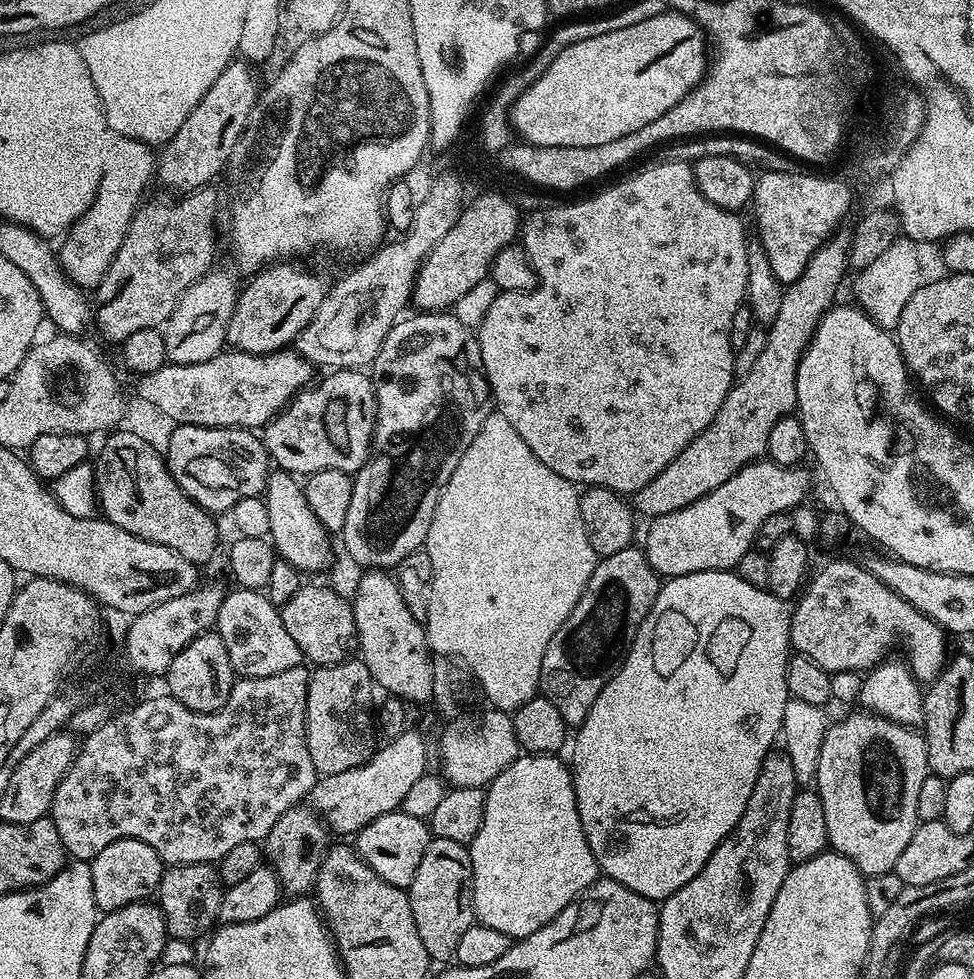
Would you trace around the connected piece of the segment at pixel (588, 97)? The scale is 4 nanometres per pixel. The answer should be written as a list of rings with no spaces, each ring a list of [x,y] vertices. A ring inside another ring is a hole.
[[[663,12],[654,14],[654,18],[648,18],[637,25],[623,27],[622,30],[613,30],[610,34],[598,34],[594,38],[586,38],[582,42],[574,42],[574,46],[566,46],[566,50],[556,53],[554,62],[546,66],[546,70],[539,76],[525,92],[515,100],[510,109],[510,124],[515,135],[525,140],[525,145],[534,148],[581,148],[582,146],[602,146],[602,142],[614,142],[622,139],[626,134],[634,134],[634,130],[642,130],[654,118],[662,118],[666,110],[670,110],[686,94],[692,91],[706,75],[706,60],[704,64],[704,40],[706,44],[706,32],[691,16],[684,16],[680,12]]]

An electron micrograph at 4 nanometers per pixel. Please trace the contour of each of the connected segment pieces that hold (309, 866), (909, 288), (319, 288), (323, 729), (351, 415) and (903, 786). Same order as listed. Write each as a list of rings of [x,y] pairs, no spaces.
[[[293,806],[274,822],[270,834],[262,841],[267,863],[276,869],[280,887],[289,897],[300,898],[313,891],[316,870],[330,847],[329,829],[323,819],[308,806]]]
[[[907,238],[890,242],[890,247],[879,258],[874,258],[870,266],[859,269],[855,275],[856,281],[852,284],[852,292],[856,295],[855,303],[863,308],[878,327],[894,330],[898,326],[898,318],[902,318],[906,302],[914,298],[925,279],[924,268],[920,265],[920,248]]]
[[[277,262],[265,266],[251,277],[248,285],[239,289],[234,314],[230,318],[227,343],[235,351],[248,352],[251,356],[268,356],[272,352],[287,349],[295,341],[300,331],[314,316],[315,310],[321,305],[327,294],[329,285],[316,272],[303,268],[300,262]]]
[[[349,658],[337,664],[326,664],[317,667],[308,677],[308,725],[306,726],[306,742],[310,750],[310,758],[314,762],[317,773],[329,776],[342,770],[354,770],[354,766],[362,766],[374,755],[378,747],[378,728],[374,723],[374,712],[368,709],[368,695],[374,689],[374,681],[370,670],[359,658]]]
[[[332,370],[329,371],[326,376],[328,377],[326,377],[321,384],[319,384],[319,382],[313,383],[311,386],[305,388],[303,392],[297,394],[269,424],[264,425],[262,429],[264,449],[268,451],[271,463],[275,465],[277,469],[293,474],[301,474],[300,472],[304,472],[303,474],[311,474],[318,470],[342,470],[349,474],[355,474],[359,472],[360,467],[367,462],[372,446],[372,434],[376,430],[376,391],[372,389],[372,381],[369,373],[364,370]]]
[[[852,710],[849,716],[829,723],[822,738],[822,754],[818,754],[814,790],[822,798],[822,810],[826,810],[826,830],[831,851],[842,854],[854,862],[865,877],[884,875],[895,869],[906,842],[914,834],[918,790],[930,774],[928,746],[919,731],[895,724],[885,716],[875,715],[867,710]]]

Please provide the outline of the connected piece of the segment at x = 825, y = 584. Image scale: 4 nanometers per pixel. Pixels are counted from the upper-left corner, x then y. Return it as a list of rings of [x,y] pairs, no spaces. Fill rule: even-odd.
[[[855,559],[832,560],[814,576],[791,609],[790,644],[799,655],[818,662],[829,674],[842,670],[863,673],[881,663],[889,655],[888,648],[897,644],[908,655],[906,663],[917,680],[931,682],[944,669],[944,629],[878,582]]]

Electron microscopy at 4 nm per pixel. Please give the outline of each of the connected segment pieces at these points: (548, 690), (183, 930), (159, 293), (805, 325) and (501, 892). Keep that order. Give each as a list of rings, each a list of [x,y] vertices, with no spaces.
[[[640,546],[618,550],[618,554],[605,556],[597,563],[594,574],[590,574],[590,582],[582,598],[578,598],[578,606],[574,606],[570,618],[562,622],[558,634],[550,638],[550,646],[546,646],[546,654],[542,658],[539,691],[550,702],[554,702],[565,724],[579,726],[586,714],[590,714],[594,698],[598,698],[602,686],[615,674],[625,652],[632,645],[636,631],[642,626],[646,614],[650,614],[650,606],[654,606],[654,598],[660,592],[661,583],[661,577],[657,576],[650,566],[650,562],[644,556],[643,547]]]
[[[215,863],[171,865],[160,879],[158,889],[158,903],[168,927],[169,937],[193,942],[199,941],[199,936],[207,937],[220,920],[225,887],[220,881],[220,873]]]
[[[212,186],[197,188],[194,192],[177,195],[177,200],[149,199],[136,209],[126,238],[110,262],[104,280],[98,285],[100,308],[98,304],[94,324],[100,327],[106,339],[123,342],[130,338],[130,334],[138,334],[138,330],[160,328],[170,318],[184,291],[207,272],[213,271],[215,264],[212,263],[216,260],[216,207],[220,204],[220,196],[214,189]]]
[[[844,230],[833,232],[828,237],[828,241],[810,258],[810,262],[806,262],[806,270],[802,275],[785,287],[778,318],[774,318],[774,322],[766,328],[768,333],[766,350],[762,350],[758,362],[750,366],[747,374],[733,383],[718,414],[714,414],[712,424],[706,426],[702,434],[695,436],[690,446],[686,446],[686,450],[682,450],[682,454],[678,454],[678,458],[674,458],[674,462],[670,462],[670,466],[666,466],[666,470],[658,474],[658,478],[646,482],[642,490],[631,493],[630,503],[641,517],[644,515],[648,516],[647,518],[655,518],[662,514],[670,514],[674,510],[682,510],[698,502],[698,498],[708,496],[714,490],[718,490],[722,482],[730,482],[734,474],[738,474],[747,464],[754,463],[767,453],[770,430],[774,428],[774,424],[784,416],[791,416],[796,412],[796,375],[800,355],[808,347],[808,341],[811,340],[812,333],[816,331],[816,323],[828,312],[829,308],[837,303],[836,295],[840,292],[840,283],[843,282],[844,275],[850,272],[848,251],[851,245],[852,237],[847,231],[845,233]]]
[[[521,754],[516,757],[516,760],[510,766],[506,766],[506,770],[502,770],[497,774],[492,779],[492,783],[487,785],[484,793],[486,810],[482,818],[482,826],[470,845],[472,853],[472,910],[475,919],[494,930],[502,930],[502,934],[513,938],[523,938],[534,934],[534,930],[542,930],[542,926],[546,926],[546,922],[550,922],[555,918],[565,906],[575,900],[580,893],[585,892],[598,879],[596,859],[590,850],[590,842],[586,842],[586,834],[582,830],[582,818],[578,818],[578,802],[574,794],[572,770],[565,761],[563,764],[559,760],[560,758],[556,754],[547,756]]]

